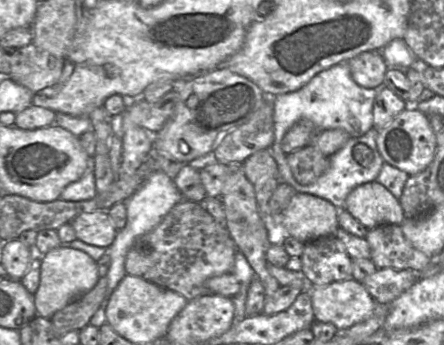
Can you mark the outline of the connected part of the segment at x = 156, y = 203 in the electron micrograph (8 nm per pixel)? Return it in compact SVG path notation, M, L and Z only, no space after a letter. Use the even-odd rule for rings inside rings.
M153 172L141 187L125 201L127 222L123 229L118 230L113 244L108 249L111 264L107 273L107 289L100 307L90 320L90 325L99 328L106 323L106 308L108 302L117 285L127 274L125 271L125 260L133 244L139 237L154 229L169 211L183 200L184 197L166 173Z

